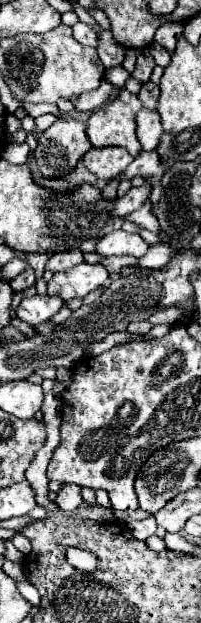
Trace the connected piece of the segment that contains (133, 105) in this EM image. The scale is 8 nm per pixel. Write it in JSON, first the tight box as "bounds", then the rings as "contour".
{"bounds":[88,87,142,155],"contour":[[[124,87],[118,97],[104,105],[104,111],[92,113],[88,119],[88,139],[94,147],[124,147],[130,155],[138,155],[142,151],[136,137],[136,119],[134,115],[142,109],[142,103],[136,95],[128,93]]]}

